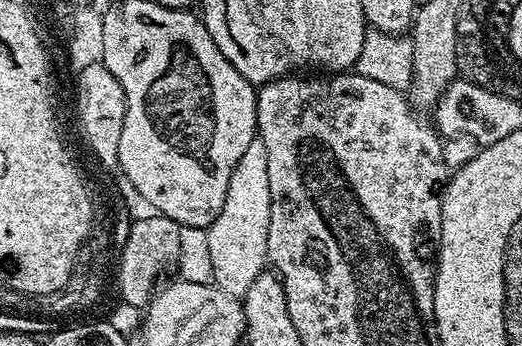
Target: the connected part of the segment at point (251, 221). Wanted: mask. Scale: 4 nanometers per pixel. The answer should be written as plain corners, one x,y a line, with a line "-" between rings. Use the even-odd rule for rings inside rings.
254,139
244,150
232,178
228,182
228,194
224,198
224,210
205,229
208,249
212,256
212,284
225,294
237,298
245,297
248,286
267,267
268,218
270,217
270,195
268,194
268,154
264,154
264,142

